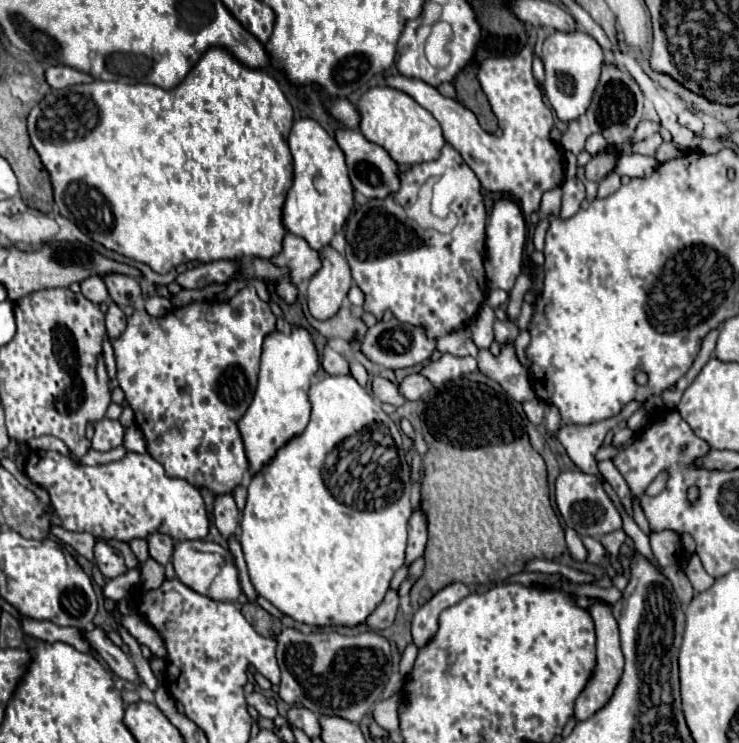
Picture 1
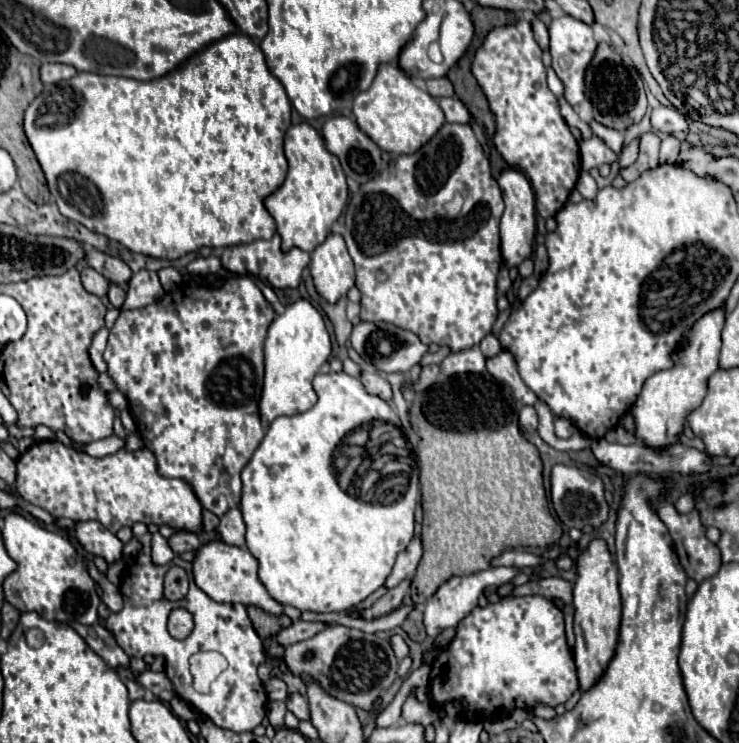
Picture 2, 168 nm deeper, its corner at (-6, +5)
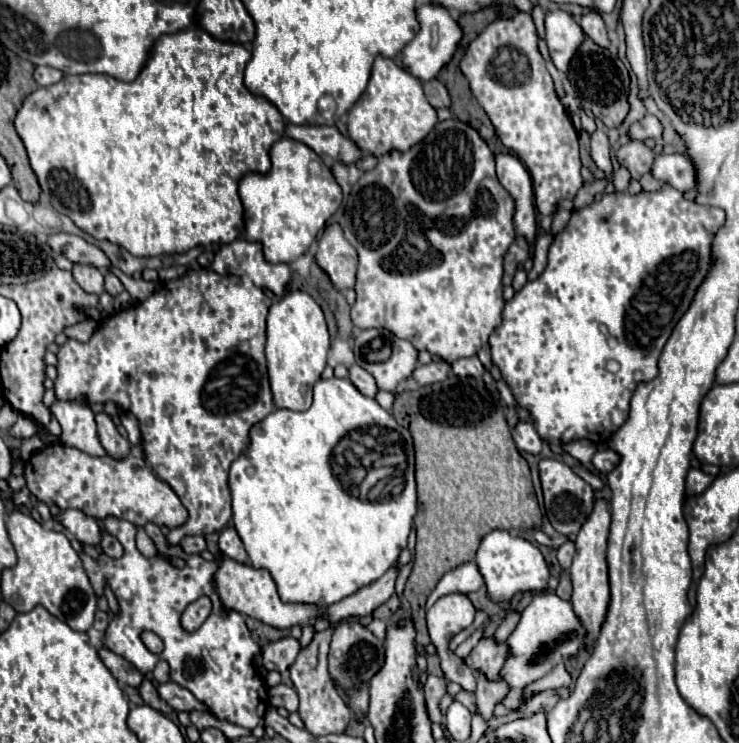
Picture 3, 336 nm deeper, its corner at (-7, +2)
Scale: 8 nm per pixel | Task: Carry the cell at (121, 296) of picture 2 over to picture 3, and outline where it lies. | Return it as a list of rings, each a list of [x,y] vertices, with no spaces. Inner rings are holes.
[[[107,272],[107,274],[105,274],[105,290],[107,290],[111,296],[117,296],[119,292],[123,292],[123,284],[119,282],[119,278],[117,278],[113,272]]]

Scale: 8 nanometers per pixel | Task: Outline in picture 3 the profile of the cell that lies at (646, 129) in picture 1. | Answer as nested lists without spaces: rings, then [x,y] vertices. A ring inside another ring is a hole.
[[[619,168],[619,170],[613,174],[613,186],[615,186],[615,190],[617,190],[617,192],[625,192],[627,186],[629,186],[629,180],[631,180],[629,170],[627,170],[627,168]]]

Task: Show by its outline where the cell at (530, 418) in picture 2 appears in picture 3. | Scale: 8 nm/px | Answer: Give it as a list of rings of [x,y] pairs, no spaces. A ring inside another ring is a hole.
[[[519,422],[515,426],[515,434],[513,434],[513,440],[517,444],[519,450],[523,452],[529,452],[529,454],[539,454],[541,452],[541,438],[537,434],[537,430],[533,428],[531,422]]]

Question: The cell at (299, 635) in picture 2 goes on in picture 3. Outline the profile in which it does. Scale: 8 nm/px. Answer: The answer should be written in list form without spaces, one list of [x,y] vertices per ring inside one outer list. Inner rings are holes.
[[[283,638],[283,640],[277,640],[277,642],[271,642],[263,648],[263,666],[265,670],[277,670],[277,672],[283,672],[287,670],[297,654],[299,654],[301,646],[299,646],[299,640],[295,638]]]

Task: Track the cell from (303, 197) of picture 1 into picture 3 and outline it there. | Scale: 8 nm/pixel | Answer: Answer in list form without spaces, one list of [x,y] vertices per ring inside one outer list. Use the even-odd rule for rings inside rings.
[[[281,138],[271,146],[271,170],[267,174],[243,174],[239,198],[243,202],[245,240],[259,242],[267,262],[287,264],[307,252],[325,222],[335,214],[341,204],[341,188],[311,148],[291,138]]]

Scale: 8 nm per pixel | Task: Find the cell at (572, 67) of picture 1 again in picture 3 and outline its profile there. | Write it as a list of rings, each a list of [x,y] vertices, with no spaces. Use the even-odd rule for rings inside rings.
[[[551,10],[545,14],[545,40],[553,64],[559,70],[567,70],[569,62],[583,42],[585,34],[573,16],[565,10]]]

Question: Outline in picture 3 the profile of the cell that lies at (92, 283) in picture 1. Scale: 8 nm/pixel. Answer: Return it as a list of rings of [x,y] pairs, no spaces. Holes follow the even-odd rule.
[[[75,264],[73,266],[75,282],[89,294],[103,292],[103,272],[91,264]]]

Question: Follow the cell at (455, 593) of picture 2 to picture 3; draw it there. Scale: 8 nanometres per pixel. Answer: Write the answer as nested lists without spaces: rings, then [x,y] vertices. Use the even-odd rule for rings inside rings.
[[[447,594],[441,596],[427,610],[427,628],[429,636],[437,648],[441,662],[453,660],[453,652],[449,650],[449,640],[467,628],[475,618],[475,608],[463,594]]]

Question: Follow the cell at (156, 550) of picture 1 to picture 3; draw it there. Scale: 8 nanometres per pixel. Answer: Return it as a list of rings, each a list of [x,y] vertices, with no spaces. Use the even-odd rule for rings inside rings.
[[[187,536],[181,540],[181,548],[187,554],[201,554],[207,546],[205,546],[205,538],[203,536]]]

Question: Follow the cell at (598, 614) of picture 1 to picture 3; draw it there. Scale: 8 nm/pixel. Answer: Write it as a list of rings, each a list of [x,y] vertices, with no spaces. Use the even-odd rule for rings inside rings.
[[[599,498],[595,500],[593,512],[589,514],[587,522],[581,526],[577,538],[575,538],[575,556],[573,564],[569,568],[571,580],[573,580],[573,608],[575,614],[581,618],[581,622],[587,628],[587,638],[593,640],[599,634],[599,626],[603,624],[607,606],[609,606],[609,582],[607,582],[607,538],[609,538],[609,522],[611,512],[607,500]]]

